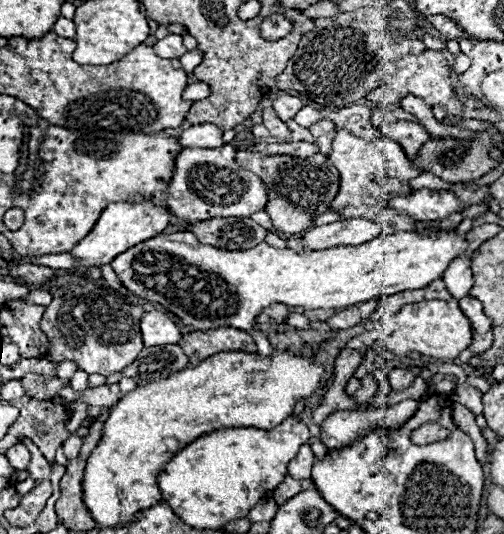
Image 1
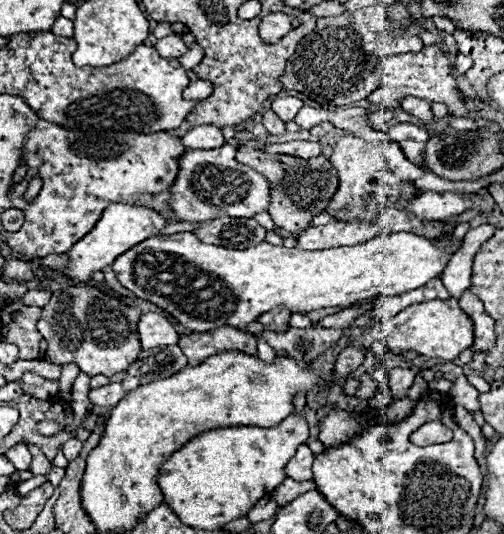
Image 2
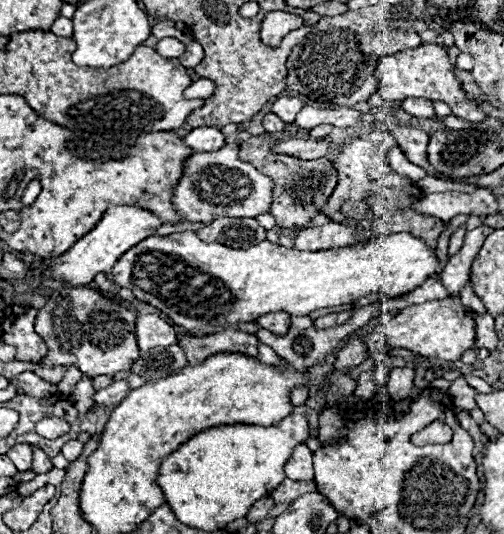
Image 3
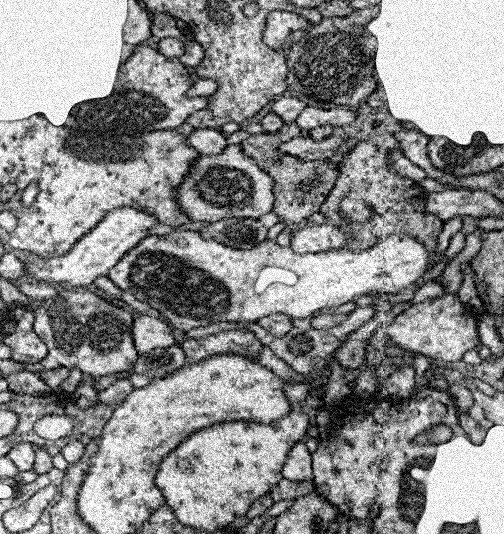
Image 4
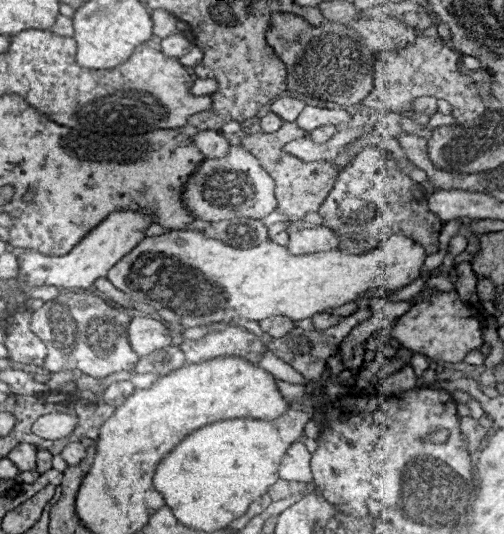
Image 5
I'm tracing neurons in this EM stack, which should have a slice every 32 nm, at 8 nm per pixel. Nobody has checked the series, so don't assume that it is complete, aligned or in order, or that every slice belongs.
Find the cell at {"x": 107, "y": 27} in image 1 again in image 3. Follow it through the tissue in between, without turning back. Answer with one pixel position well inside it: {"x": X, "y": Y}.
{"x": 107, "y": 29}

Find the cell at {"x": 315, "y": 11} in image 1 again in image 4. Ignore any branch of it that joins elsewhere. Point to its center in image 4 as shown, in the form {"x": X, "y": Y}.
{"x": 335, "y": 8}

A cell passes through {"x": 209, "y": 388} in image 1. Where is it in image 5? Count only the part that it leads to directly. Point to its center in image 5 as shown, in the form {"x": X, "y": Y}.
{"x": 117, "y": 497}

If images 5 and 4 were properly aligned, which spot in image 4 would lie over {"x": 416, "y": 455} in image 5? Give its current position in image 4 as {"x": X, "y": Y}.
{"x": 416, "y": 455}

